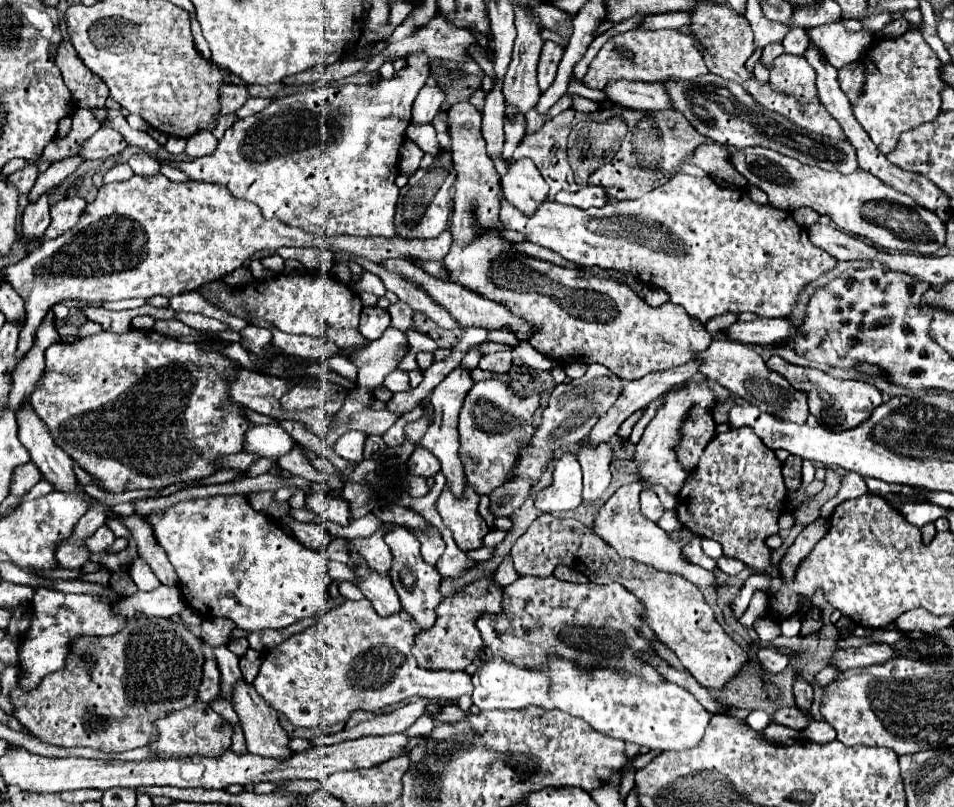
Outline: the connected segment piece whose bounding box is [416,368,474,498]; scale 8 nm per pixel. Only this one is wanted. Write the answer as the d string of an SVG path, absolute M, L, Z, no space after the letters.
M456 368L454 372L450 372L432 392L430 396L430 402L436 410L436 418L432 422L432 426L428 428L428 432L424 434L424 438L416 444L428 448L442 464L442 474L446 476L446 486L450 488L450 492L456 496L456 498L462 498L464 494L464 468L462 468L462 462L458 458L458 414L462 410L462 402L464 402L464 396L468 394L470 386L474 386L474 380L470 376L470 370L468 368Z

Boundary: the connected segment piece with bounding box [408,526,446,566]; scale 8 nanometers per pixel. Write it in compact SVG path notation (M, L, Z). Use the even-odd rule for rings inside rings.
M430 526L428 530L414 530L414 528L408 528L408 530L420 540L420 544L422 544L420 552L422 552L422 558L426 560L426 564L434 564L436 566L436 562L440 560L442 552L446 548L444 542L442 542L440 532L434 526Z

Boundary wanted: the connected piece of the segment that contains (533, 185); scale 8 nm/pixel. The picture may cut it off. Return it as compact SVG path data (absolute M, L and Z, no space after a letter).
M522 158L520 162L512 162L502 176L502 194L522 214L534 214L548 200L548 184L536 166L528 158Z

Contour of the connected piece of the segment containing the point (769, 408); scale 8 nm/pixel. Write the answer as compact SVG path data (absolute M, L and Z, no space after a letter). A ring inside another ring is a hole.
M712 336L710 346L706 350L702 350L702 354L698 354L698 358L702 358L702 366L698 368L698 372L710 380L716 380L724 388L728 388L732 394L738 394L746 402L756 404L760 410L776 414L778 418L784 418L788 422L796 422L796 424L806 422L806 416L810 414L806 394L794 390L786 378L782 378L780 374L766 368L764 360L760 358L760 354L754 352L752 346L740 344L740 342L730 342L728 338Z

